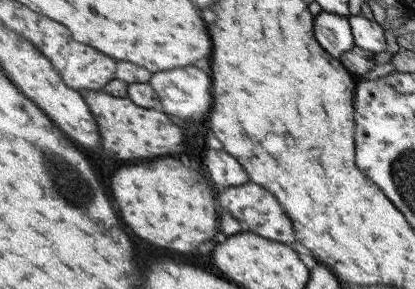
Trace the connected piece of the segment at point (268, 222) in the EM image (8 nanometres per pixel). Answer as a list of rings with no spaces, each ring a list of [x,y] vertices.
[[[248,180],[245,184],[239,186],[223,188],[217,194],[217,200],[219,200],[219,206],[225,208],[235,220],[243,222],[249,232],[255,232],[255,234],[259,234],[267,240],[275,240],[275,242],[283,242],[283,244],[295,242],[289,218],[285,216],[285,212],[281,210],[281,205],[273,194],[262,186]]]

